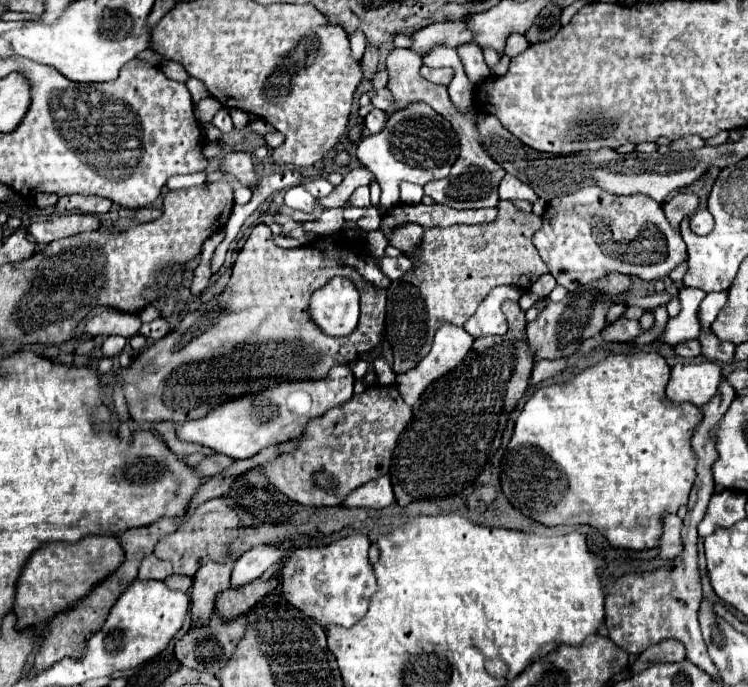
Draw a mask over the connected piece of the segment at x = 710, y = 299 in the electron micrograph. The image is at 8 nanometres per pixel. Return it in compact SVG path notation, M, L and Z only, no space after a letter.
M727 291L721 293L709 293L698 309L698 317L700 324L704 329L710 329L713 321L715 321L718 313L724 307L727 301Z

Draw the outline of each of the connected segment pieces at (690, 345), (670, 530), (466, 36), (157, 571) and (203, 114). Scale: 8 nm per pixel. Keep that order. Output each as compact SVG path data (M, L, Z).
M685 341L685 343L681 343L681 345L675 347L675 353L679 357L685 357L685 359L697 359L701 355L699 341Z
M677 515L665 517L663 535L661 535L661 543L659 543L659 557L661 559L675 559L683 551L681 527L683 527L683 521Z
M437 21L437 25L427 25L413 35L413 47L419 55L425 55L433 45L443 43L457 47L459 43L469 43L473 33L469 33L467 21Z
M147 555L141 563L139 569L139 579L157 579L157 581L165 581L167 577L173 575L173 567L169 561L161 561L155 555Z
M207 97L195 105L195 117L199 119L199 123L209 123L219 109L221 109L221 103L213 97Z

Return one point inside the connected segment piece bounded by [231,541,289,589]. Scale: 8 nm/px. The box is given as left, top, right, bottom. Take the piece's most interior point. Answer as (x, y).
(254, 563)

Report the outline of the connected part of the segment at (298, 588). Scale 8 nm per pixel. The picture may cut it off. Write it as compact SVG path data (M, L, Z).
M351 535L325 547L293 549L289 561L285 557L279 567L281 595L321 627L353 627L365 617L371 595L377 591L377 579L367 557L369 545L371 543L365 535Z

